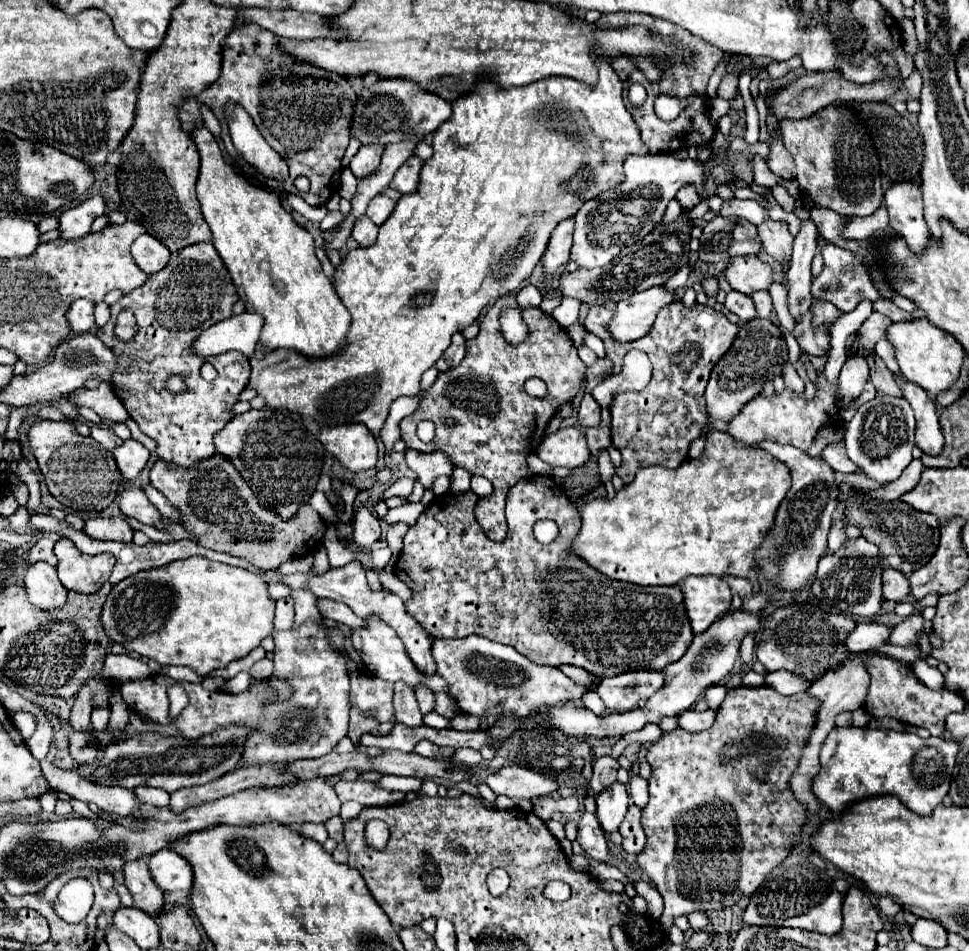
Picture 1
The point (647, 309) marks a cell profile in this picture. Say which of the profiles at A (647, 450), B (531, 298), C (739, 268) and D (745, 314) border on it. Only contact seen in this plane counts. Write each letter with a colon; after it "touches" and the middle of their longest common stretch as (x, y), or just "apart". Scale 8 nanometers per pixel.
A: touches (641, 336)
B: apart
C: apart
D: apart

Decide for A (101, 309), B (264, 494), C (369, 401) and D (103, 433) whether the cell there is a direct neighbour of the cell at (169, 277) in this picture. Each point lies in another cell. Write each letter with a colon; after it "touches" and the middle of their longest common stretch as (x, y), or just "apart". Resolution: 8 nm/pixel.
A: touches (108, 319)
B: touches (218, 431)
C: touches (249, 372)
D: apart

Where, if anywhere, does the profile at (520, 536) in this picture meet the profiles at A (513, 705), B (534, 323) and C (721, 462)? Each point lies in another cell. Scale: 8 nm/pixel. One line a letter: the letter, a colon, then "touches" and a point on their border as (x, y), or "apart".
A: touches (499, 642)
B: touches (505, 514)
C: touches (602, 572)

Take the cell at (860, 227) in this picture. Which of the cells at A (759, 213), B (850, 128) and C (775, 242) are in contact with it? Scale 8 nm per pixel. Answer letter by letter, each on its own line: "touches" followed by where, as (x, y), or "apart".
A: apart
B: touches (868, 215)
C: apart

